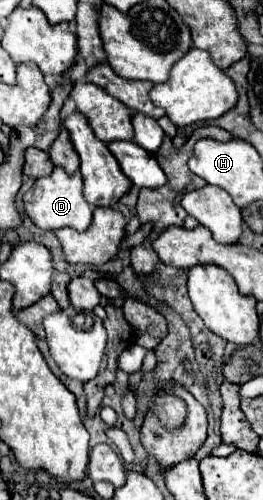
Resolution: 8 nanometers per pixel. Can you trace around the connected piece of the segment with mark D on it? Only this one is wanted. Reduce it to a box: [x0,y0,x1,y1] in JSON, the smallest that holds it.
[23,167,93,231]

